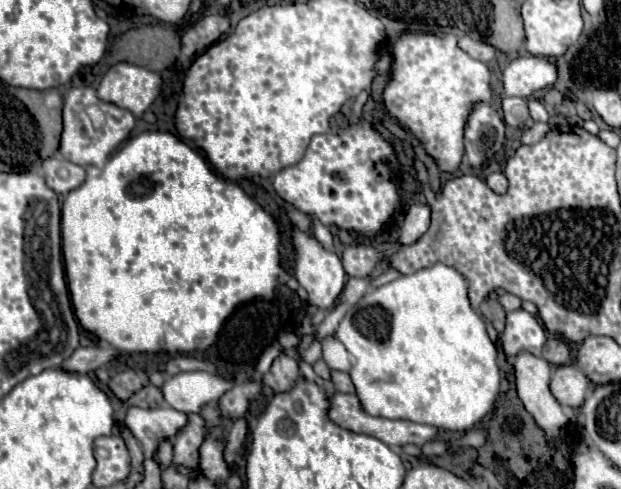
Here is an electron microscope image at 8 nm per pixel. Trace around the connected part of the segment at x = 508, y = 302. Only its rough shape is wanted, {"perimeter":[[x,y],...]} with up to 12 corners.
{"perimeter":[[514,294],[498,296],[506,312],[520,308],[520,298]]}

